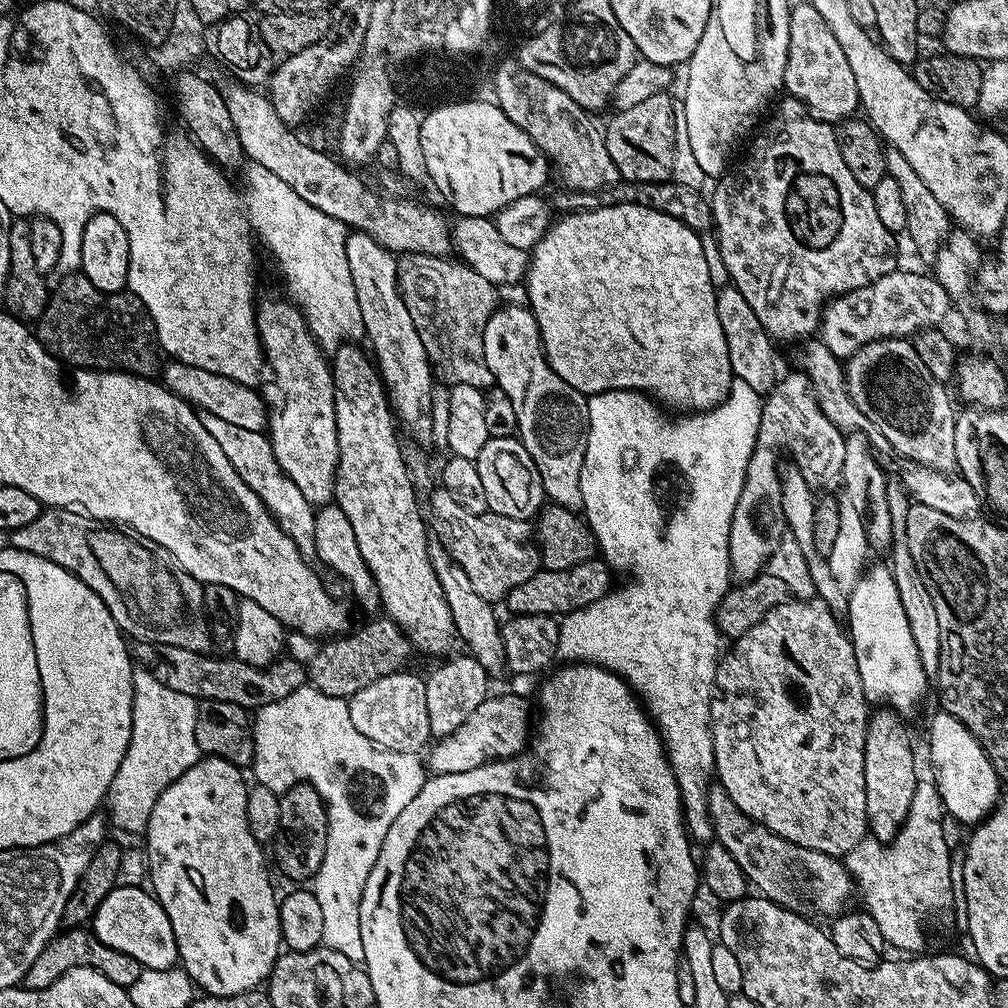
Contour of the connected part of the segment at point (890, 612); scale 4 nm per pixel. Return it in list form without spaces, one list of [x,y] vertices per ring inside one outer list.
[[[887,563],[876,564],[872,569],[860,576],[859,580],[850,588],[848,592],[848,607],[846,617],[846,631],[852,642],[854,658],[856,659],[856,669],[860,675],[860,685],[864,691],[864,699],[868,702],[877,700],[877,705],[887,706],[895,710],[901,717],[908,718],[912,712],[912,707],[919,702],[924,691],[928,688],[929,673],[924,671],[918,646],[914,642],[914,634],[910,630],[910,622],[906,618],[906,610],[898,598],[898,586],[892,577],[892,571]]]

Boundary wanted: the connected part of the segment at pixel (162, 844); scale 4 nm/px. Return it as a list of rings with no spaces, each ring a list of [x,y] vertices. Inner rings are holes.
[[[217,756],[202,758],[182,778],[178,778],[154,802],[154,810],[150,814],[150,822],[146,829],[148,836],[148,848],[146,847],[148,858],[148,875],[147,879],[152,880],[150,885],[156,900],[166,910],[166,918],[170,918],[170,926],[174,926],[174,938],[178,946],[180,955],[179,963],[182,965],[193,985],[201,993],[210,996],[233,996],[259,989],[267,981],[268,976],[272,973],[272,964],[276,961],[277,956],[282,951],[282,941],[280,939],[280,905],[278,895],[272,889],[272,880],[268,877],[268,868],[264,865],[265,849],[250,834],[250,826],[246,822],[246,798],[248,797],[249,785],[244,784],[245,773],[241,769],[235,768],[230,762],[226,762]]]

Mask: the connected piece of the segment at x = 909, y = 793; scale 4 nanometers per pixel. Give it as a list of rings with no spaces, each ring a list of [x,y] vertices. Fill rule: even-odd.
[[[876,711],[868,717],[868,729],[864,739],[866,814],[868,832],[875,839],[887,842],[894,839],[896,832],[904,824],[906,814],[910,810],[910,802],[914,798],[918,773],[916,760],[912,757],[912,740],[904,729],[905,721],[895,711]]]

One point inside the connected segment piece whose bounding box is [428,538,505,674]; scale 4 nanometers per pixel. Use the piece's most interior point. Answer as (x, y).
(475, 622)

